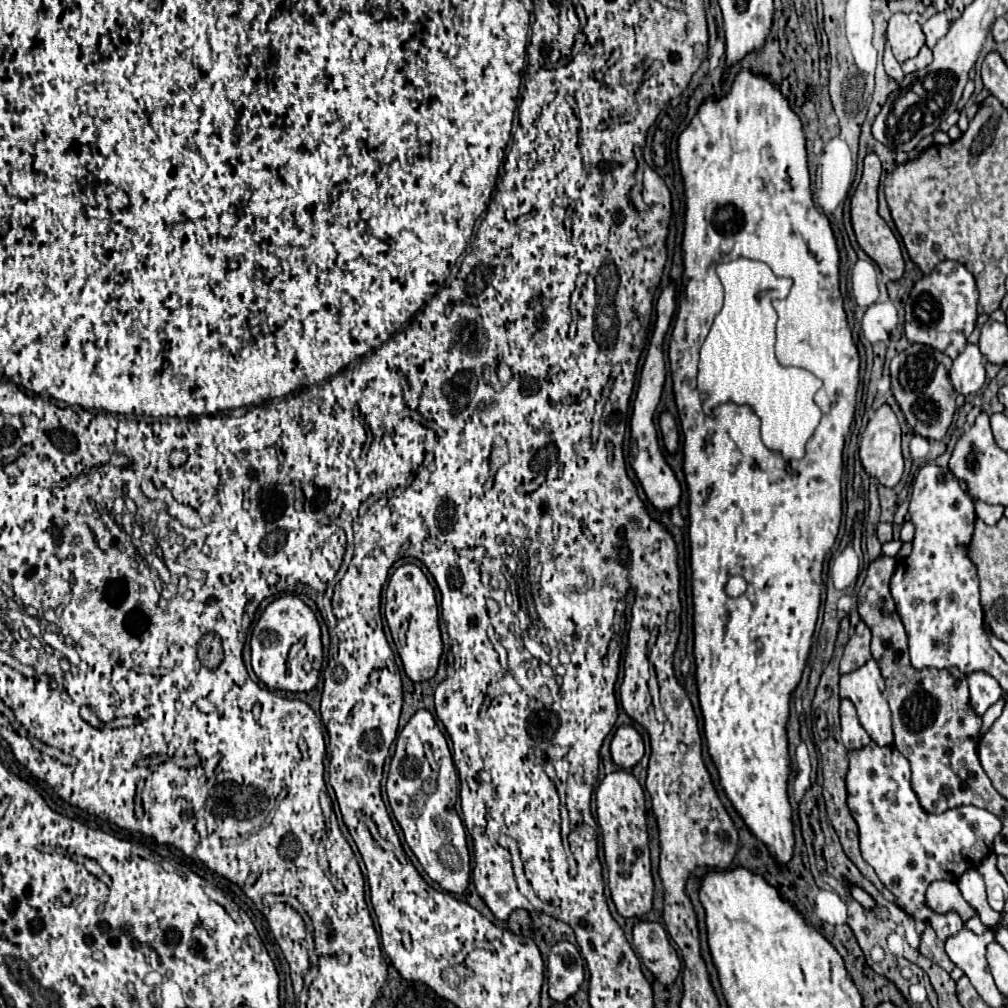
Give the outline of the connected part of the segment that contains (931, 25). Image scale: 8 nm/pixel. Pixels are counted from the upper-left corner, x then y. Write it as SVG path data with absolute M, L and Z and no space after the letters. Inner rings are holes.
M944 12L932 16L932 18L922 26L922 32L924 32L924 36L926 36L926 46L928 46L928 48L934 48L936 42L938 42L942 36L946 36L948 28L950 28L950 20L948 20L948 16L946 16Z

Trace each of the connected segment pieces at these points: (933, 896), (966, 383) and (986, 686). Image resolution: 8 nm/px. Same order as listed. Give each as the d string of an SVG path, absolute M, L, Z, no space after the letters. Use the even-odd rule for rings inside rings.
M932 882L926 892L926 902L936 912L956 910L962 916L962 920L968 920L974 914L974 908L966 904L954 882Z
M968 344L966 350L954 360L950 378L952 378L956 392L964 394L964 396L976 394L982 388L982 384L986 380L984 356L976 344Z
M972 672L968 674L968 686L970 686L970 706L976 714L984 714L1000 696L1002 688L1000 684L988 676L986 672Z

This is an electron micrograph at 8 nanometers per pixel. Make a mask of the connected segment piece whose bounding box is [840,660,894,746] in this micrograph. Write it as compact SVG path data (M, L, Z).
M868 660L864 666L860 666L854 672L848 672L840 678L840 698L848 698L852 700L852 704L858 710L858 718L860 724L864 726L864 730L870 734L870 738L880 744L880 746L890 746L894 740L892 734L892 715L888 708L888 700L886 700L886 688L884 688L884 678L880 674L880 668L874 660Z

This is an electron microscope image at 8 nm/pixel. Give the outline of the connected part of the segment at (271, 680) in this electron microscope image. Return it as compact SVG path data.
M292 594L272 600L258 618L252 638L252 668L270 690L308 692L316 686L322 668L322 642L316 614Z

